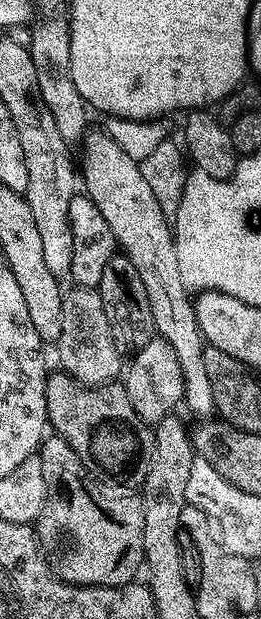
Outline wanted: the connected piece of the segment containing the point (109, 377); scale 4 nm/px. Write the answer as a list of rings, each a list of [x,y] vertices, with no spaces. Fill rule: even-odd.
[[[93,287],[66,288],[63,293],[63,331],[55,343],[60,368],[85,385],[104,385],[122,376],[121,354],[111,339],[111,327],[107,323],[107,311],[103,311],[103,299]]]

